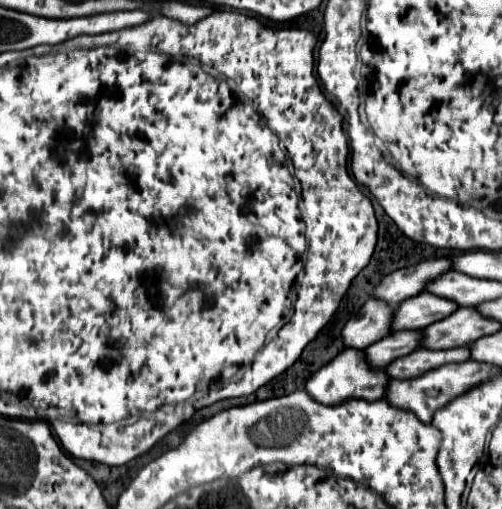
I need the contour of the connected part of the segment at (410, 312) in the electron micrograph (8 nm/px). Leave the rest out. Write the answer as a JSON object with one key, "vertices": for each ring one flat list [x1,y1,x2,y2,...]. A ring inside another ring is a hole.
{"vertices":[[420,293,400,303,394,311,392,331,398,329,426,329,428,325,452,315,458,309,454,301,436,297,432,293]]}

